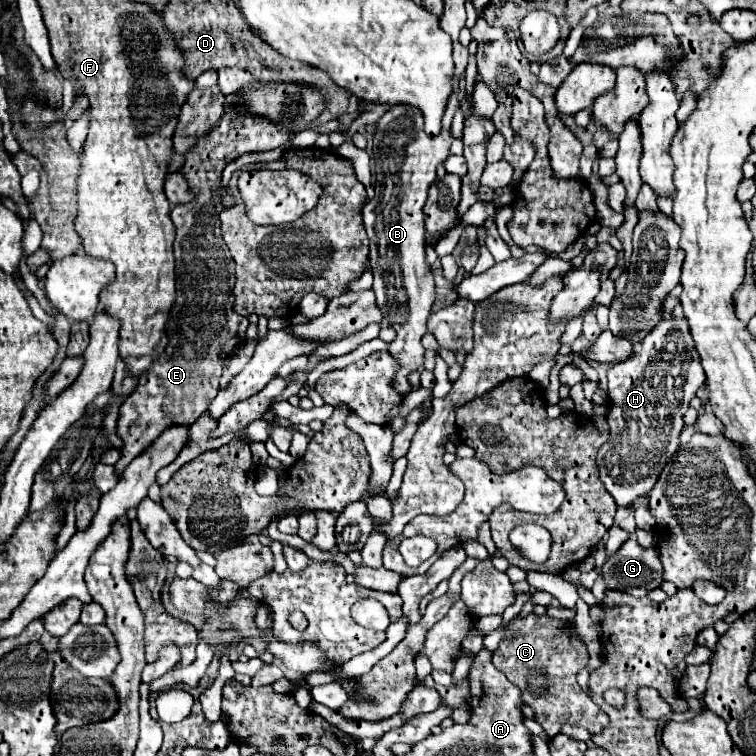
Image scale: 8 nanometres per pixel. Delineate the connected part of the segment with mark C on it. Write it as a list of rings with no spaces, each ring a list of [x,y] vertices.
[[[534,613],[514,617],[500,641],[500,647],[492,655],[492,663],[520,689],[522,701],[534,711],[534,721],[542,725],[550,739],[560,733],[564,723],[580,725],[592,735],[600,733],[608,725],[608,717],[576,681],[578,671],[588,663],[588,651],[572,623],[564,623],[548,615],[538,617]]]

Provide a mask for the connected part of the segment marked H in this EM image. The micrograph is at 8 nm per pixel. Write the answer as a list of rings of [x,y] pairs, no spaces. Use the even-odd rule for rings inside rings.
[[[666,317],[656,325],[656,329],[646,335],[646,339],[634,345],[634,355],[616,363],[608,369],[608,415],[606,421],[610,425],[608,445],[600,447],[596,455],[596,467],[600,471],[600,479],[606,491],[614,497],[618,507],[630,507],[638,497],[650,493],[654,483],[658,481],[660,471],[666,461],[680,447],[680,433],[684,427],[684,415],[678,415],[682,407],[688,407],[696,391],[704,385],[704,371],[700,367],[700,359],[694,349],[694,341],[688,329],[686,319]]]

